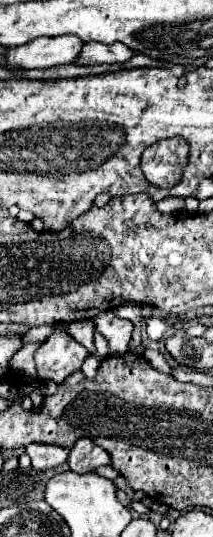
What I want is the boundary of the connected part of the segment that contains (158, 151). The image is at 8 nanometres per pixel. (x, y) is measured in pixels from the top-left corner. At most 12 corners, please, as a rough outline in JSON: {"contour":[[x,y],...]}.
{"contour":[[183,137],[157,141],[141,157],[157,187],[181,181],[189,163]]}

